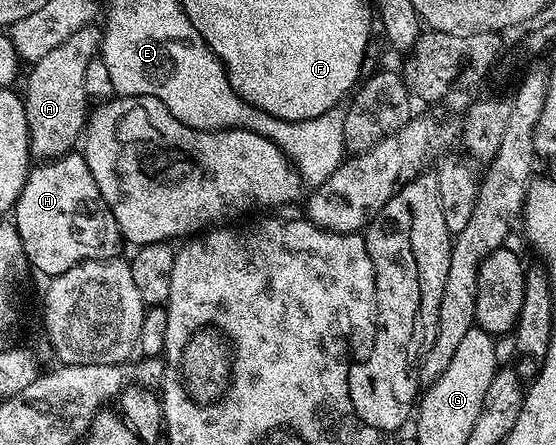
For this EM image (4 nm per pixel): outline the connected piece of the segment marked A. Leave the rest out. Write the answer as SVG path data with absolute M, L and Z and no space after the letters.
M97 25L81 28L30 66L33 68L25 79L23 98L29 130L29 153L34 160L57 159L70 154L76 148L73 146L82 142L91 107L87 89L83 89L83 77L87 65L91 65L100 52L102 34L102 28Z

